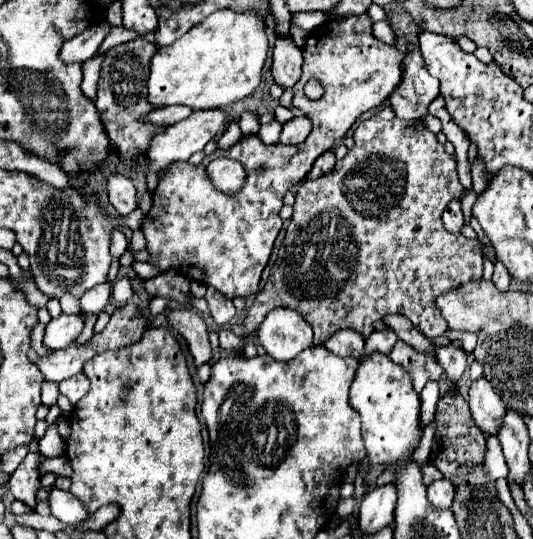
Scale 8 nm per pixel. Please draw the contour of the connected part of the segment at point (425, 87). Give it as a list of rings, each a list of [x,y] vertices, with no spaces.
[[[411,48],[403,60],[407,76],[403,84],[391,94],[391,108],[401,120],[419,120],[427,114],[429,102],[439,94],[439,80],[435,80],[419,56],[419,48]]]

